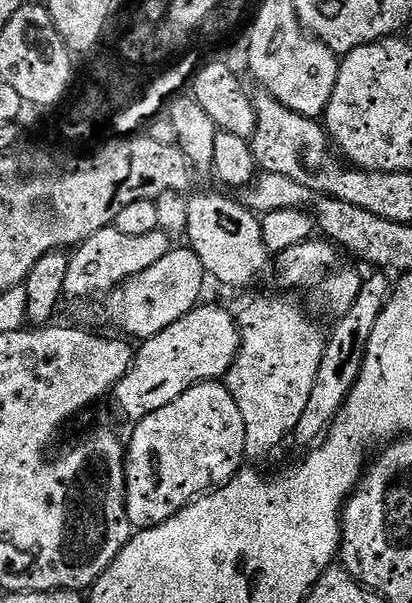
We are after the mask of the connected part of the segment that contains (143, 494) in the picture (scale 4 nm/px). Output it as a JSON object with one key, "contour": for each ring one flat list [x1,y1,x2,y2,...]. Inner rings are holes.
{"contour":[[220,381,196,383,168,405,135,424,122,459,128,484,124,511,133,528,153,527,178,513,198,495,224,486,245,462,246,429,238,405]]}

